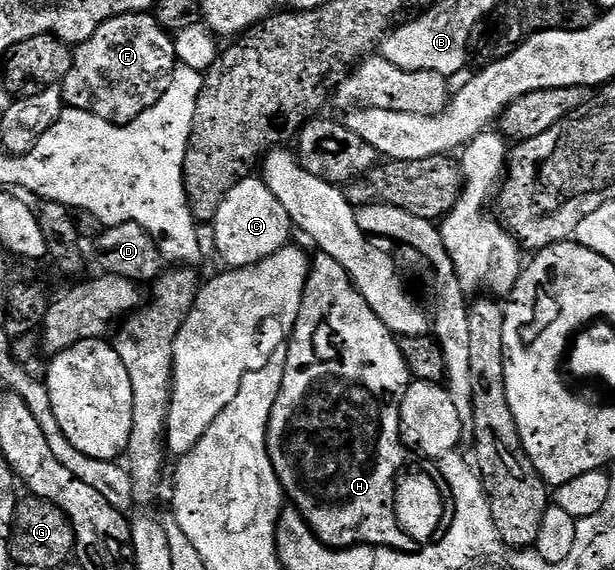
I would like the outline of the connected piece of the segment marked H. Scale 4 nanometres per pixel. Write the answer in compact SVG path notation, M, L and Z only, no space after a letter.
M319 252L316 255L311 262L311 271L307 274L299 318L295 322L294 330L289 334L291 342L286 343L287 363L285 364L285 376L281 380L281 392L269 416L269 428L267 429L269 460L277 472L277 480L283 486L286 501L293 504L294 509L298 510L301 517L307 521L310 530L327 546L336 550L345 550L349 546L369 546L404 552L425 550L446 536L455 515L455 502L451 499L451 491L443 485L443 480L438 473L433 472L432 467L430 470L427 467L430 465L426 461L418 457L411 458L410 452L403 447L405 435L399 417L401 416L401 400L412 381L411 374L407 371L407 365L399 351L396 335L392 334L391 329L385 324L381 324L373 308L365 304L365 300L360 296L358 288L345 272L345 268L341 268L337 260L333 260L325 253Z

